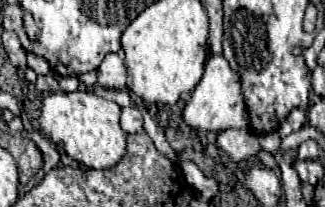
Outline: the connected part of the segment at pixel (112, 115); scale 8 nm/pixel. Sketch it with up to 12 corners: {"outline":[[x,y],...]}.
{"outline":[[94,92],[42,100],[42,132],[94,170],[126,152],[120,106]]}

